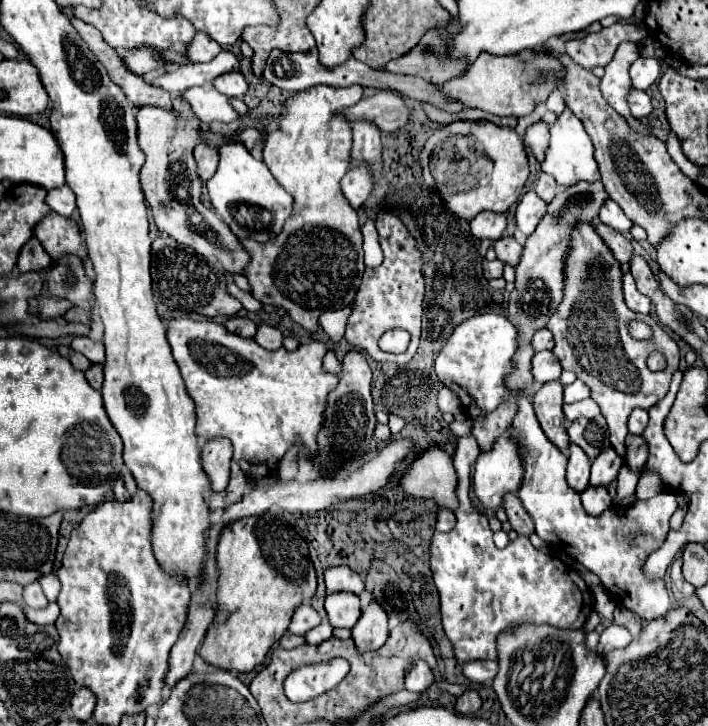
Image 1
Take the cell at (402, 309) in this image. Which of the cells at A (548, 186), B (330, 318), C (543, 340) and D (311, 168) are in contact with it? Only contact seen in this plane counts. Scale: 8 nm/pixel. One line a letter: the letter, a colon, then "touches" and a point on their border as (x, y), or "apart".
A: apart
B: touches (348, 319)
C: apart
D: touches (360, 284)

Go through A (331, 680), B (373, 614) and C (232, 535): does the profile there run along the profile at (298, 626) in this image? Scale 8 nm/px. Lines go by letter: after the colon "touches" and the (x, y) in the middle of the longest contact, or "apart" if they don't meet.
A: apart
B: apart
C: touches (293, 613)

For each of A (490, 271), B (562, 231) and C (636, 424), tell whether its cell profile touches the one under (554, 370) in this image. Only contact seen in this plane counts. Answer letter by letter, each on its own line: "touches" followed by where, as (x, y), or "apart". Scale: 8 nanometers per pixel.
A: apart
B: touches (531, 370)
C: apart

